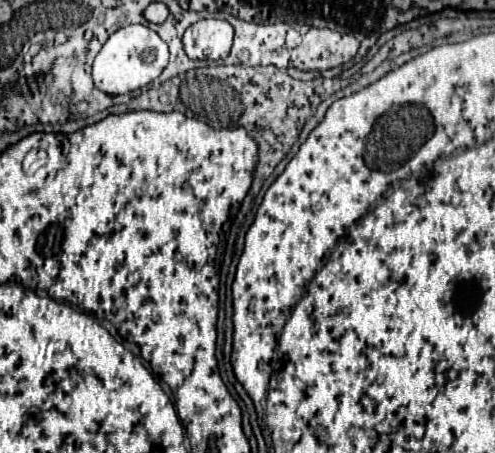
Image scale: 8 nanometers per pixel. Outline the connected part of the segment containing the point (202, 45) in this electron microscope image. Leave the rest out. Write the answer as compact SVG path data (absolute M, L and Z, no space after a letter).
M223 19L197 21L185 31L183 45L189 59L225 59L233 45L233 27Z

